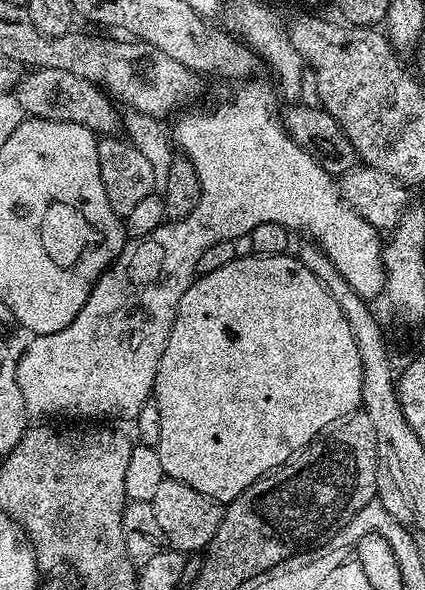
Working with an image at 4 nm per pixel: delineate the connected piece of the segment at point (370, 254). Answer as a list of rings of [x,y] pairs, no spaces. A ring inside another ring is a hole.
[[[247,82],[240,84],[245,84],[245,86],[237,88],[236,100],[230,106],[216,106],[213,110],[200,110],[197,114],[186,115],[185,118],[177,117],[175,119],[175,121],[177,120],[176,127],[170,130],[170,138],[174,143],[175,149],[182,152],[183,157],[192,159],[194,168],[198,172],[200,199],[194,208],[194,212],[190,212],[190,216],[185,218],[165,221],[163,226],[154,228],[154,232],[150,232],[141,238],[128,238],[120,255],[112,261],[111,266],[105,270],[104,275],[94,284],[86,304],[82,304],[82,312],[78,312],[78,316],[74,316],[74,320],[70,320],[70,324],[66,324],[66,328],[62,328],[53,334],[42,334],[33,337],[31,339],[33,342],[24,351],[19,351],[16,360],[16,379],[18,380],[18,388],[22,388],[22,400],[28,405],[29,419],[54,420],[50,418],[58,417],[65,410],[68,414],[85,414],[88,418],[100,418],[96,420],[112,420],[108,418],[134,420],[138,416],[142,404],[146,404],[153,397],[156,389],[156,377],[158,376],[158,364],[162,364],[162,352],[166,352],[166,344],[170,340],[170,332],[174,328],[176,309],[186,292],[186,288],[190,288],[190,284],[196,281],[198,277],[196,269],[198,268],[198,260],[202,257],[202,252],[206,252],[206,248],[210,248],[214,244],[236,242],[243,239],[254,228],[258,228],[258,224],[282,224],[290,232],[301,230],[302,233],[312,236],[311,241],[319,245],[330,260],[330,264],[334,264],[334,268],[338,268],[340,275],[347,280],[350,288],[354,288],[354,292],[358,292],[360,298],[373,300],[372,298],[378,297],[379,294],[381,297],[385,293],[384,248],[381,231],[369,226],[367,220],[362,216],[358,216],[358,212],[354,212],[354,208],[350,208],[344,203],[344,198],[340,194],[340,188],[335,177],[319,176],[320,178],[315,178],[314,175],[308,174],[308,166],[316,172],[320,170],[320,165],[318,160],[314,160],[314,156],[310,156],[310,152],[303,150],[285,130],[278,106],[276,110],[276,102],[278,103],[277,91],[273,87],[271,90],[264,82]]]

